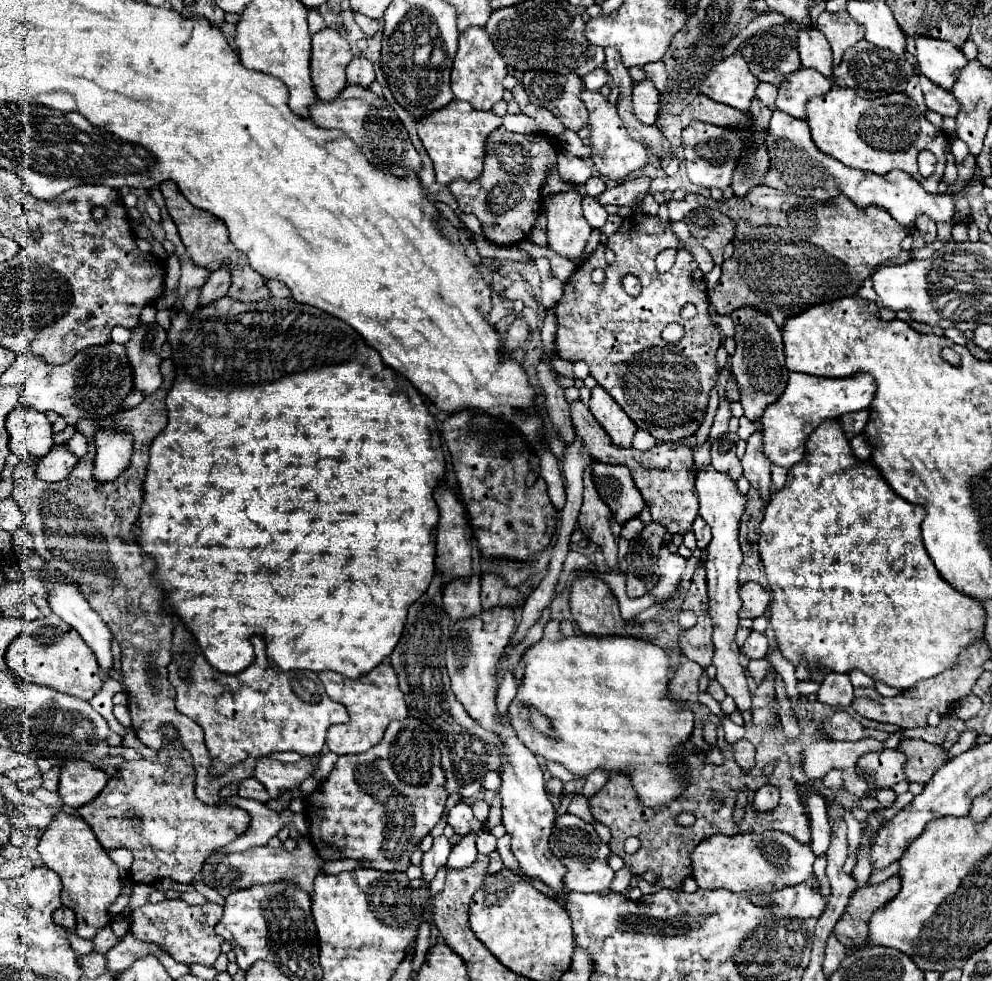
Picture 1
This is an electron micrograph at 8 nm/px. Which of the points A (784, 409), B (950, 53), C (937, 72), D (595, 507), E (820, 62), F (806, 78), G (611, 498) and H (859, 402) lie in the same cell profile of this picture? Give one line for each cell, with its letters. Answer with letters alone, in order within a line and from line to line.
A H
B C
D
E
F
G

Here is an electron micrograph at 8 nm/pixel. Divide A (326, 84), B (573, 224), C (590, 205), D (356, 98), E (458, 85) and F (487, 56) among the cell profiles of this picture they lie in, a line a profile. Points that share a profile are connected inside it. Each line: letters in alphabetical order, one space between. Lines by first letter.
A
B
C
D
E F

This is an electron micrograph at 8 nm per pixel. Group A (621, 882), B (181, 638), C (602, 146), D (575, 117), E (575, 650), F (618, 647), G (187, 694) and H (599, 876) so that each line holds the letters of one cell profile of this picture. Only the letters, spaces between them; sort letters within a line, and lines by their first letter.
A
B G
C
D
E F
H

